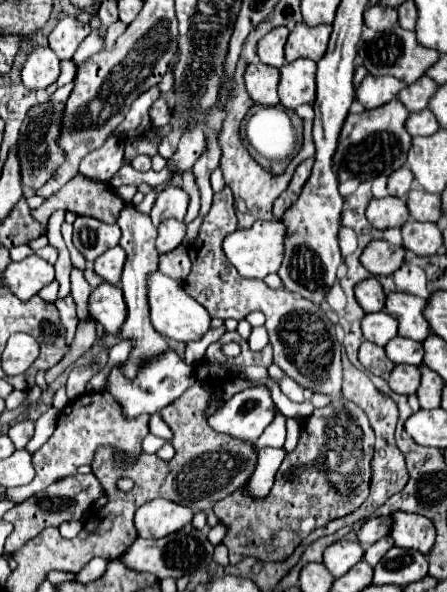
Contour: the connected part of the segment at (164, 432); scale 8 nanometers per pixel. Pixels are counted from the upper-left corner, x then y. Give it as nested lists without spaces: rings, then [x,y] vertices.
[[[159,412],[151,416],[149,430],[151,430],[155,436],[159,436],[159,438],[167,440],[167,442],[171,442],[171,438],[173,438],[173,432],[171,432],[171,428],[165,424],[165,420],[161,418],[161,414],[159,414]]]

